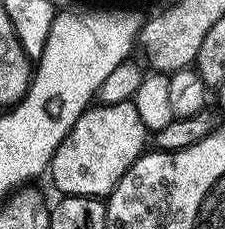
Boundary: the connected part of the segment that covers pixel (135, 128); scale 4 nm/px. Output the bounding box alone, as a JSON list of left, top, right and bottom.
[49,101,149,198]

